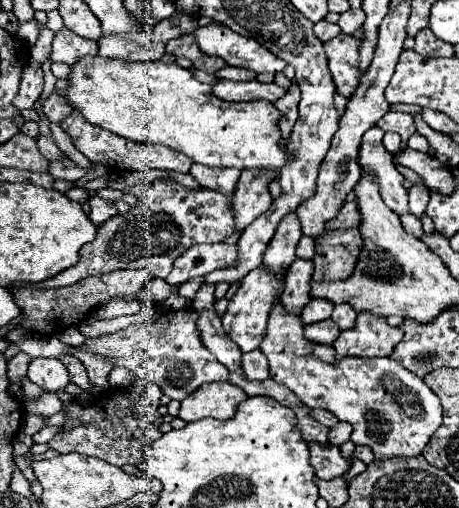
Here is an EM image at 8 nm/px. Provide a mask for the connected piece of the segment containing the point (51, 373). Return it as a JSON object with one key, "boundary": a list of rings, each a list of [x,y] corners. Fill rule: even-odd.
{"boundary":[[[35,358],[29,364],[27,378],[45,390],[63,390],[71,380],[59,358]]]}

